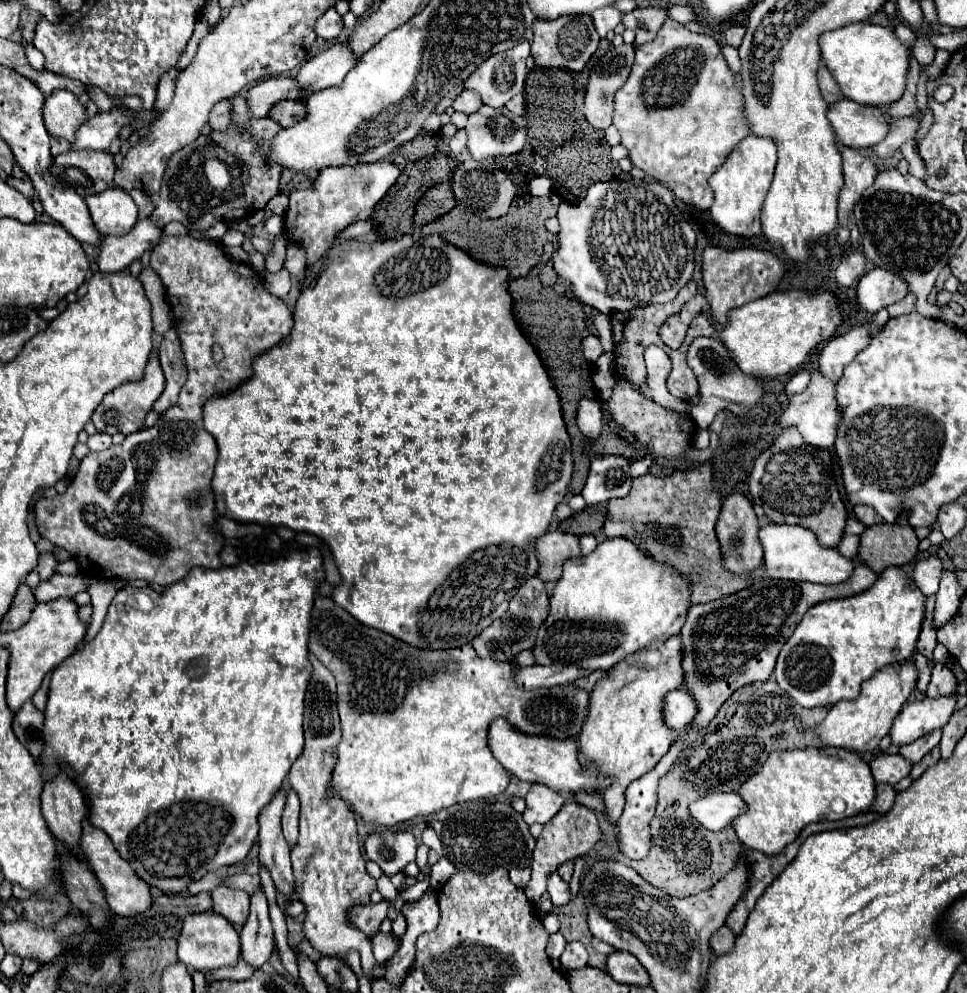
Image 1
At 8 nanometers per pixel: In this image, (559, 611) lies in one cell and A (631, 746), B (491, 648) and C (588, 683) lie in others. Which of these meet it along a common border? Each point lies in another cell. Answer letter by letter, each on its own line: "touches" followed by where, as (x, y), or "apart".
A: touches (644, 649)
B: touches (542, 622)
C: touches (599, 669)

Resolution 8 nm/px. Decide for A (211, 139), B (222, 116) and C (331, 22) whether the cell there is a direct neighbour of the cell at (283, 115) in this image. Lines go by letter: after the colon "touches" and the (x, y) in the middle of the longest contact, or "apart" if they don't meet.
A: touches (275, 121)
B: apart
C: apart

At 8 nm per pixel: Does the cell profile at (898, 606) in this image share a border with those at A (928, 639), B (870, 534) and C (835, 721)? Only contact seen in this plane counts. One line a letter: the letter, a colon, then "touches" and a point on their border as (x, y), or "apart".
A: touches (921, 625)
B: touches (889, 567)
C: touches (870, 678)

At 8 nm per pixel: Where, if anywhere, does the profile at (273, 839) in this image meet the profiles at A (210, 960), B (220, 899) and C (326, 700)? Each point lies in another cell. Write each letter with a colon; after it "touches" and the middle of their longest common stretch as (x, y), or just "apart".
A: apart
B: apart
C: touches (292, 870)

